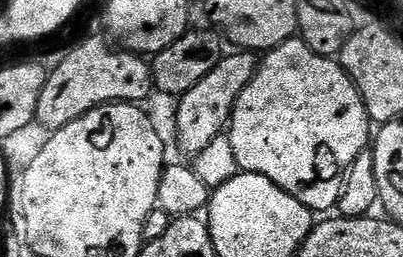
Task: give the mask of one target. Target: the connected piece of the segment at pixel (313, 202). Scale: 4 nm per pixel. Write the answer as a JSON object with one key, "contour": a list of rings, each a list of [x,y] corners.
{"contour":[[[291,39],[285,41],[283,45],[277,45],[274,49],[269,50],[261,58],[258,69],[254,72],[253,79],[248,83],[248,87],[244,87],[244,91],[238,97],[238,102],[234,105],[233,113],[230,114],[228,136],[232,143],[232,151],[236,151],[236,163],[241,172],[264,175],[265,178],[276,183],[276,186],[282,188],[288,195],[294,196],[307,208],[319,211],[319,209],[333,210],[337,206],[342,194],[342,183],[346,180],[346,173],[352,167],[352,163],[356,163],[356,159],[361,153],[367,152],[368,146],[371,144],[372,129],[370,133],[370,128],[372,128],[372,122],[362,102],[360,91],[355,87],[354,81],[346,74],[341,64],[333,57],[325,57],[316,51],[312,51],[306,46],[305,41]]]}

